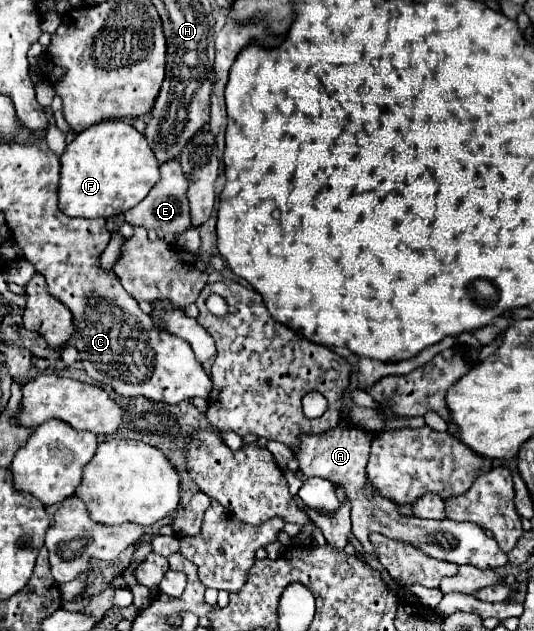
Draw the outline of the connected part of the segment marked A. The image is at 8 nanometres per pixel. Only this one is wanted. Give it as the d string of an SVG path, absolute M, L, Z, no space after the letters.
M341 423L325 433L303 433L299 435L299 447L291 447L293 457L299 461L299 471L305 477L323 477L331 481L335 487L343 489L343 495L351 501L351 523L353 535L365 545L365 537L371 533L381 533L387 539L395 539L407 545L417 547L429 557L443 559L455 565L473 565L479 569L497 569L507 565L507 553L499 549L499 545L483 533L481 527L473 523L457 523L449 519L441 521L425 521L417 517L401 515L393 501L379 495L379 491L371 491L371 483L365 473L365 465L369 459L373 435L355 425Z

